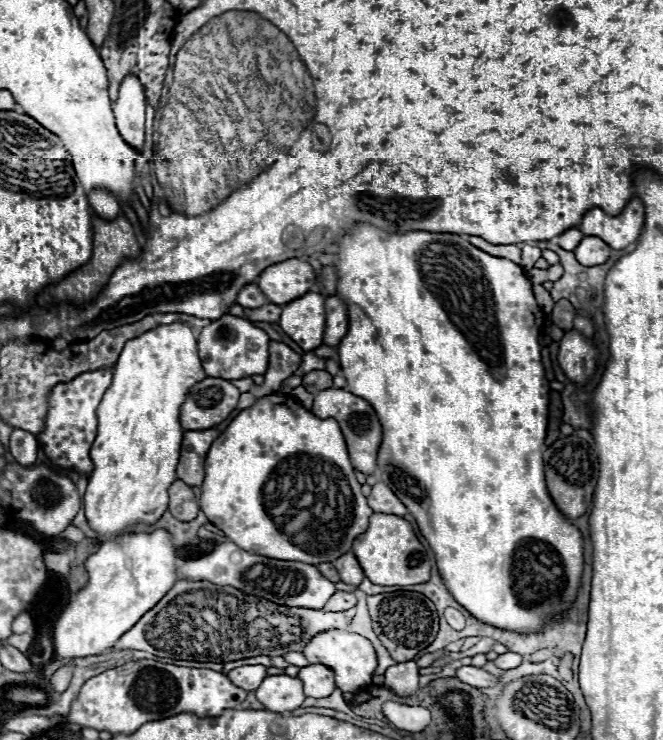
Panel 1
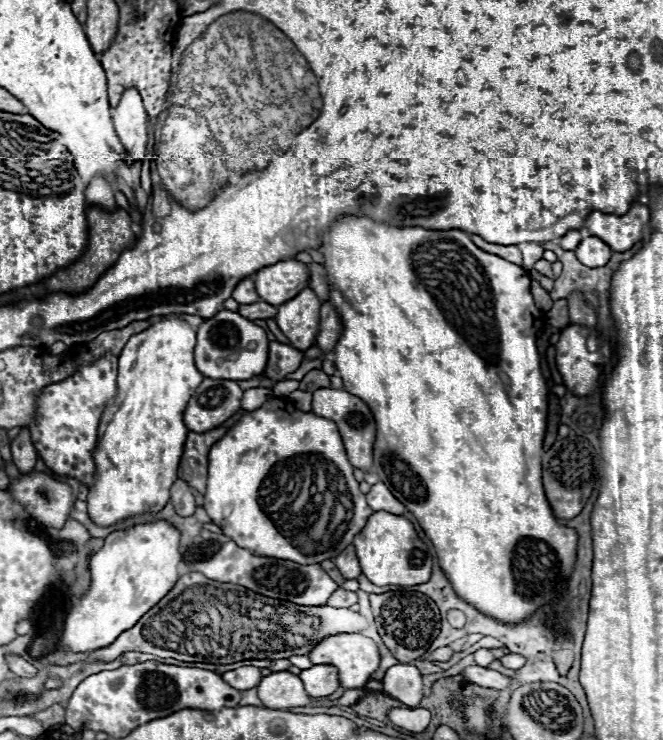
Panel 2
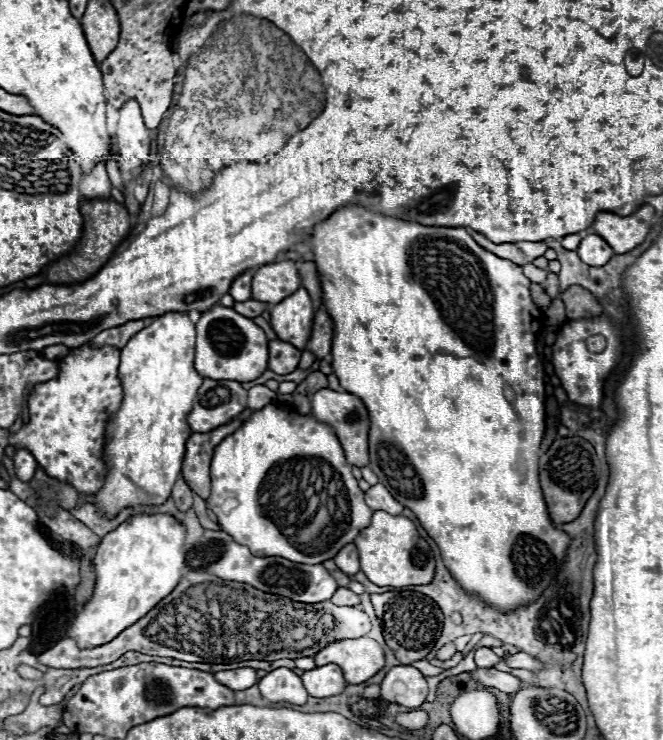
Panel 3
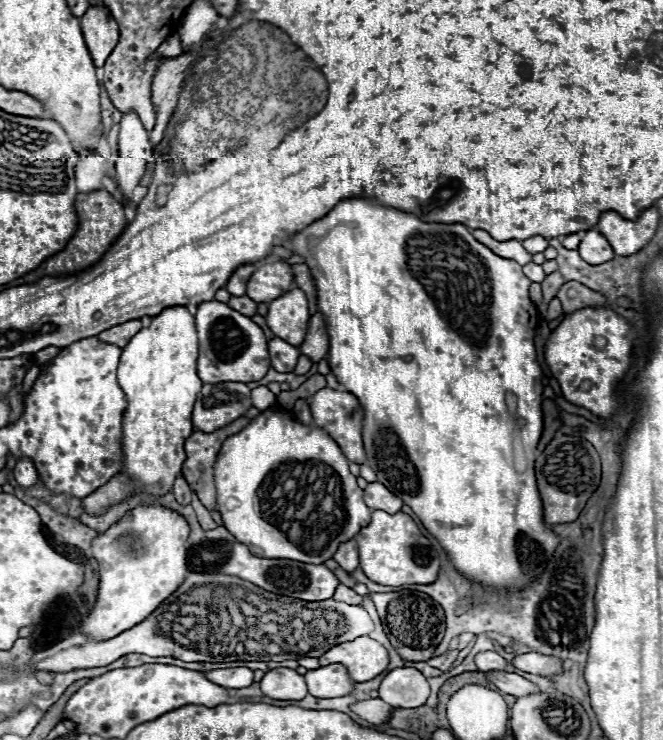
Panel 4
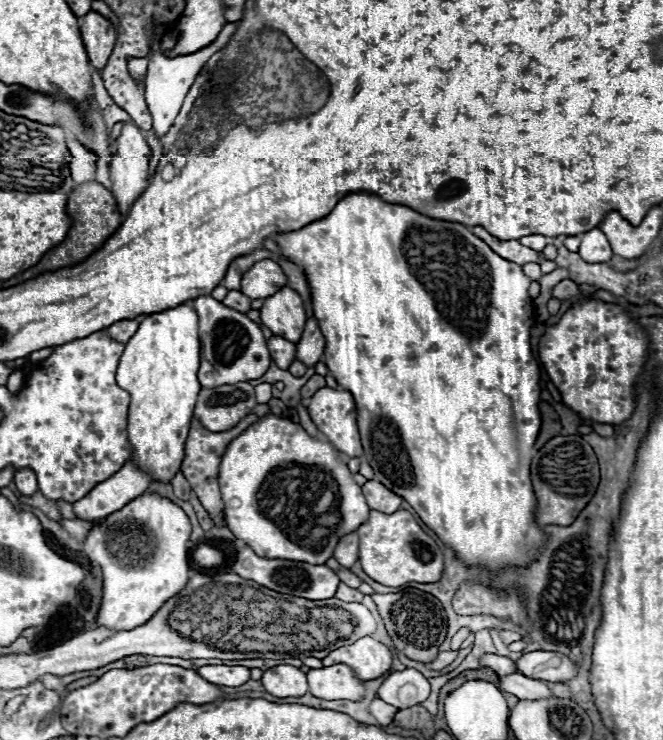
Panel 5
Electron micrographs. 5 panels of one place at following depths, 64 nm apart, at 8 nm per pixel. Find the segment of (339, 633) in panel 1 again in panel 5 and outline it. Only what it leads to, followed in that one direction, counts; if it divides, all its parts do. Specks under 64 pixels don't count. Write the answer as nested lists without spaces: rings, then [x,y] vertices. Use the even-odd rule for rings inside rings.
[[[364,636],[354,644],[348,644],[330,652],[322,660],[324,666],[332,666],[332,662],[344,662],[352,666],[352,670],[356,670],[358,678],[374,680],[392,668],[392,652],[382,642],[370,636]]]

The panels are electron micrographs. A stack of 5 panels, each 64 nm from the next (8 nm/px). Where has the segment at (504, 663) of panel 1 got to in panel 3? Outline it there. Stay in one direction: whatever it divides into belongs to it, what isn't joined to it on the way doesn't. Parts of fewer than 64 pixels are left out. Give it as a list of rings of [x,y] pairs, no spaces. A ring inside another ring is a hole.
[[[518,652],[510,658],[506,658],[506,664],[510,668],[522,668],[522,670],[530,670],[530,672],[536,672],[536,670],[542,670],[546,664],[540,662],[538,658],[530,656],[530,654],[524,654],[524,652]]]

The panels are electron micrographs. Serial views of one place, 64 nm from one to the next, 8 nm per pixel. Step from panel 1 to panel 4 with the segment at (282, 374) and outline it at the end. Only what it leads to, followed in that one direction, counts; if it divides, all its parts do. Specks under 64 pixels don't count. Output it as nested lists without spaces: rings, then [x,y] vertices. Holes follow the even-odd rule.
[[[274,338],[268,342],[268,350],[270,350],[270,360],[272,360],[272,368],[278,372],[292,372],[298,358],[300,358],[300,350],[292,344],[288,344],[282,338]]]

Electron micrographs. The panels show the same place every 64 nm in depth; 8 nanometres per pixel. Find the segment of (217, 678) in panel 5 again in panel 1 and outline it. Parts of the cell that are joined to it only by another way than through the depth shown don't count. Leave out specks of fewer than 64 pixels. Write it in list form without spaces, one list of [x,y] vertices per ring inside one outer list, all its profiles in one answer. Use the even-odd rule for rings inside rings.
[[[240,666],[230,670],[228,680],[242,688],[242,690],[256,690],[256,686],[260,686],[260,678],[266,678],[266,668],[264,666]]]

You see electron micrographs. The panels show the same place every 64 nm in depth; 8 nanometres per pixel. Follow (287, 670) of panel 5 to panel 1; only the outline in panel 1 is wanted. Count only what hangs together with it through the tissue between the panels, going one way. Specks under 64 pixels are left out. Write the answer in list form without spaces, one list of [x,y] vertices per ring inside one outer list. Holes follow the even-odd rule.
[[[288,674],[266,676],[262,684],[258,686],[256,696],[264,704],[264,708],[270,712],[296,710],[306,700],[300,678],[294,678]]]

